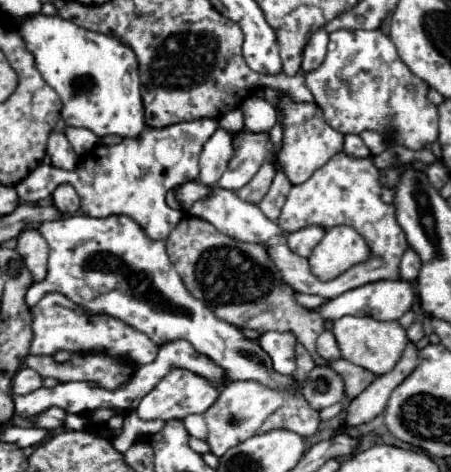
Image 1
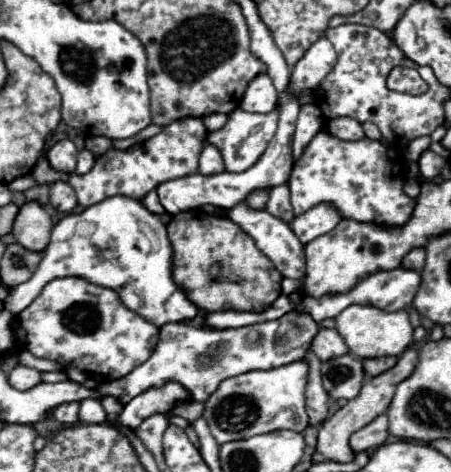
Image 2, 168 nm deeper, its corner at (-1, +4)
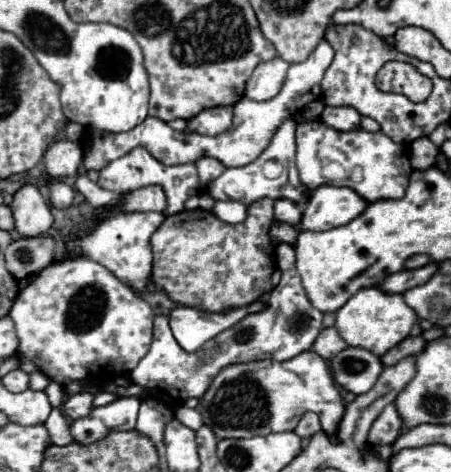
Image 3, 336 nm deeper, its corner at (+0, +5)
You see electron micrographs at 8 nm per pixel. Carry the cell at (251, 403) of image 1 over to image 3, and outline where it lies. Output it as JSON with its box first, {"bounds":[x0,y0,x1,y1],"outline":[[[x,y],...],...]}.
{"bounds":[197,350,345,440],"outline":[[[313,350],[287,362],[259,360],[227,366],[217,374],[203,400],[199,402],[201,404],[197,410],[201,412],[203,422],[215,432],[219,440],[267,436],[271,432],[295,430],[297,422],[307,410],[317,412],[323,430],[333,432],[345,410],[329,364]]]}

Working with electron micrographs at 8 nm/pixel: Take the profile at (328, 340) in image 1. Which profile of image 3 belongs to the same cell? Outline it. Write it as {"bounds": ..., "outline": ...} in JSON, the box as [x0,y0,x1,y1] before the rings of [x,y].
{"bounds":[313,326,347,360],"outline":[[[334,326],[323,328],[321,334],[317,336],[315,344],[313,344],[313,352],[317,352],[323,360],[335,358],[345,348],[347,348],[347,342],[339,336],[339,332],[335,330]]]}

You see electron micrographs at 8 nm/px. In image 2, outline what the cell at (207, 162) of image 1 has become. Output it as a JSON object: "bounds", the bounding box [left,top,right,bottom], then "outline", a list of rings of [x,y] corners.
{"bounds":[198,143,224,175],"outline":[[[206,143],[202,153],[200,153],[200,167],[198,167],[198,173],[200,175],[216,175],[216,173],[222,173],[224,171],[224,161],[222,161],[222,155],[220,151]]]}

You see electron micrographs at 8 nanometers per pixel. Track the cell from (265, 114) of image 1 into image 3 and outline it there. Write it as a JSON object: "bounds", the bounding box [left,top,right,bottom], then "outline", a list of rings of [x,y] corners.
{"bounds":[245,58,289,102],"outline":[[[281,58],[261,62],[261,66],[257,66],[257,70],[251,74],[251,78],[247,82],[245,96],[249,100],[259,100],[259,102],[271,100],[273,96],[279,94],[287,68],[289,68],[289,64]]]}

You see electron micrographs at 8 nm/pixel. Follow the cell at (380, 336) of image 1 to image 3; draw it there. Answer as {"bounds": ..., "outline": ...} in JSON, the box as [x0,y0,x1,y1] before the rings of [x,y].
{"bounds":[335,288,417,356],"outline":[[[363,288],[355,296],[351,296],[343,308],[337,310],[335,328],[349,346],[359,346],[381,356],[409,336],[415,320],[417,314],[405,304],[401,294],[391,296],[381,292],[379,288]]]}

